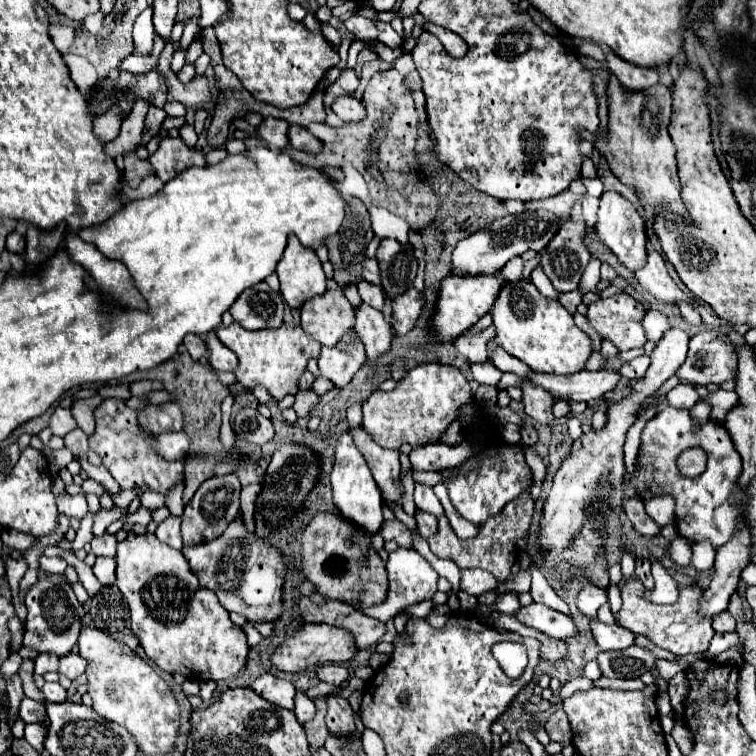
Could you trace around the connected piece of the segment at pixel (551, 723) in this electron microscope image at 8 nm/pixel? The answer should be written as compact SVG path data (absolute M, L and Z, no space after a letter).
M556 710L550 714L550 718L546 720L546 732L550 736L552 742L562 742L562 744L570 744L572 742L572 728L568 724L566 712L564 710Z

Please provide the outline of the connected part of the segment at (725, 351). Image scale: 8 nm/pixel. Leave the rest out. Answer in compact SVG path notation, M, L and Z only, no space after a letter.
M702 330L690 338L686 362L676 376L688 384L722 384L736 374L736 350L730 336L716 330Z

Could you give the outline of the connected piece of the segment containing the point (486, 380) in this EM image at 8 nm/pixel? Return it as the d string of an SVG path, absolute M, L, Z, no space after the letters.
M488 360L484 364L472 364L472 376L474 380L478 380L480 384L490 384L490 386L496 386L502 372Z

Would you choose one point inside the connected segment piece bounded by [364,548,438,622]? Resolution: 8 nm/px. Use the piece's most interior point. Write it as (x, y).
(411, 578)

